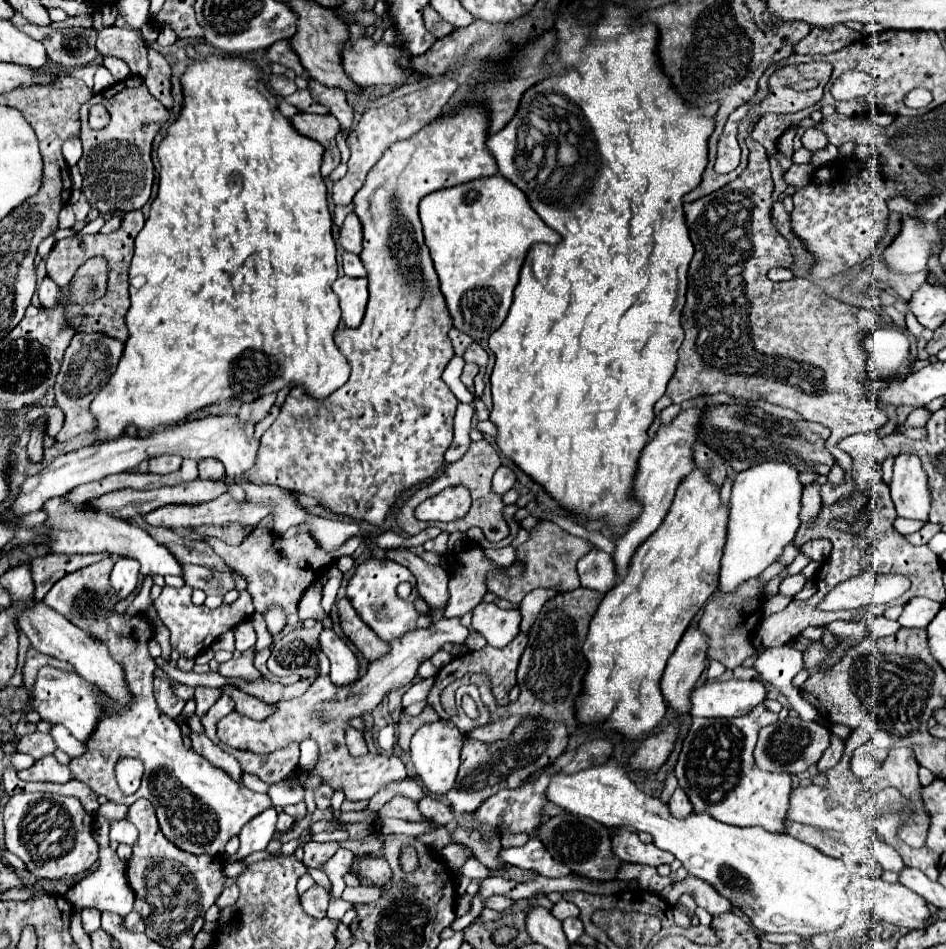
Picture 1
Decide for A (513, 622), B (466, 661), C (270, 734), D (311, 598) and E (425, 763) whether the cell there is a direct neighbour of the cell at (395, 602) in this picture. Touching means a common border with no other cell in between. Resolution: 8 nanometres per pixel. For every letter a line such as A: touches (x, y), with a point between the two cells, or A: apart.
A: apart
B: apart
C: touches (409, 630)
D: apart
E: apart

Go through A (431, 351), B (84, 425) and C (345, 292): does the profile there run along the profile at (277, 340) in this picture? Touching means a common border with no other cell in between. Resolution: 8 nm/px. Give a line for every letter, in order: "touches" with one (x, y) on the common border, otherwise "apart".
A: touches (341, 385)
B: touches (103, 387)
C: touches (337, 296)

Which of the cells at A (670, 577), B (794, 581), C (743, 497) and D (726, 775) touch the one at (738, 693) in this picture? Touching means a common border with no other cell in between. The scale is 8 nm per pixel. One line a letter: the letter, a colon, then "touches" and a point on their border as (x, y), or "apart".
A: apart
B: apart
C: apart
D: touches (729, 717)

